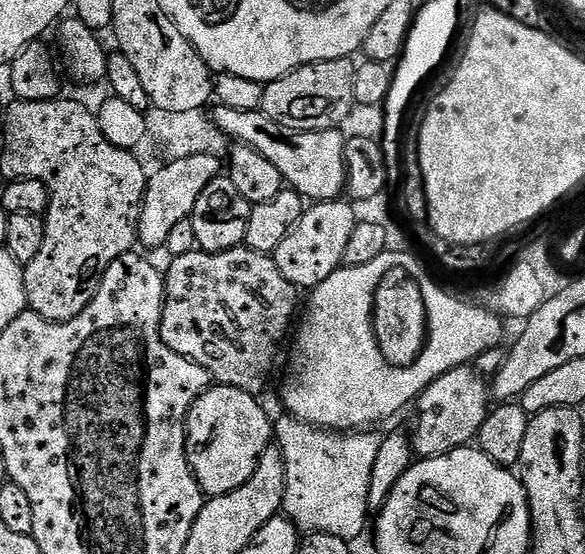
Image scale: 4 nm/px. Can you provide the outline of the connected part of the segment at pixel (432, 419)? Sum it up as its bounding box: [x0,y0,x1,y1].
[412,365,490,458]

